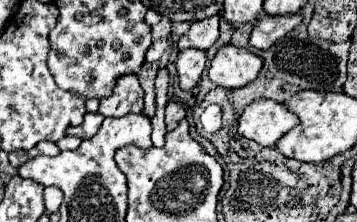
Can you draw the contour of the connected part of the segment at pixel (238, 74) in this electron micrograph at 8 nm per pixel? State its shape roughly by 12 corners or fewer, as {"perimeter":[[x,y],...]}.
{"perimeter":[[225,45],[213,57],[209,79],[225,89],[251,83],[263,59]]}

